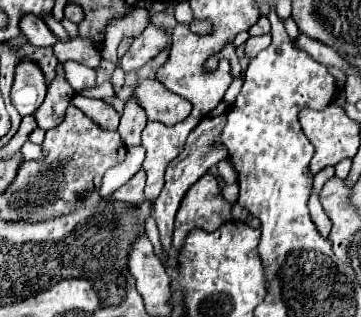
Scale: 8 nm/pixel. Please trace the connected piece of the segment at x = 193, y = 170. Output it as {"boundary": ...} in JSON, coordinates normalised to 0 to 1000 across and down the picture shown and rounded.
{"boundary":[[[623,360],[612,366],[596,366],[596,372],[568,372],[518,435],[518,454],[512,454],[512,473],[463,524],[457,536],[457,593],[446,606],[446,618],[429,631],[424,644],[424,681],[435,694],[435,719],[440,719],[440,744],[446,744],[446,776],[457,789],[457,801],[479,801],[468,795],[479,782],[474,770],[474,744],[479,744],[479,700],[485,700],[485,675],[496,662],[496,644],[507,631],[507,618],[518,612],[518,599],[590,524],[601,517],[607,505],[629,498],[629,479],[623,479],[623,461],[601,454],[596,461],[596,442],[601,429],[612,429],[612,410],[623,397]]]}

